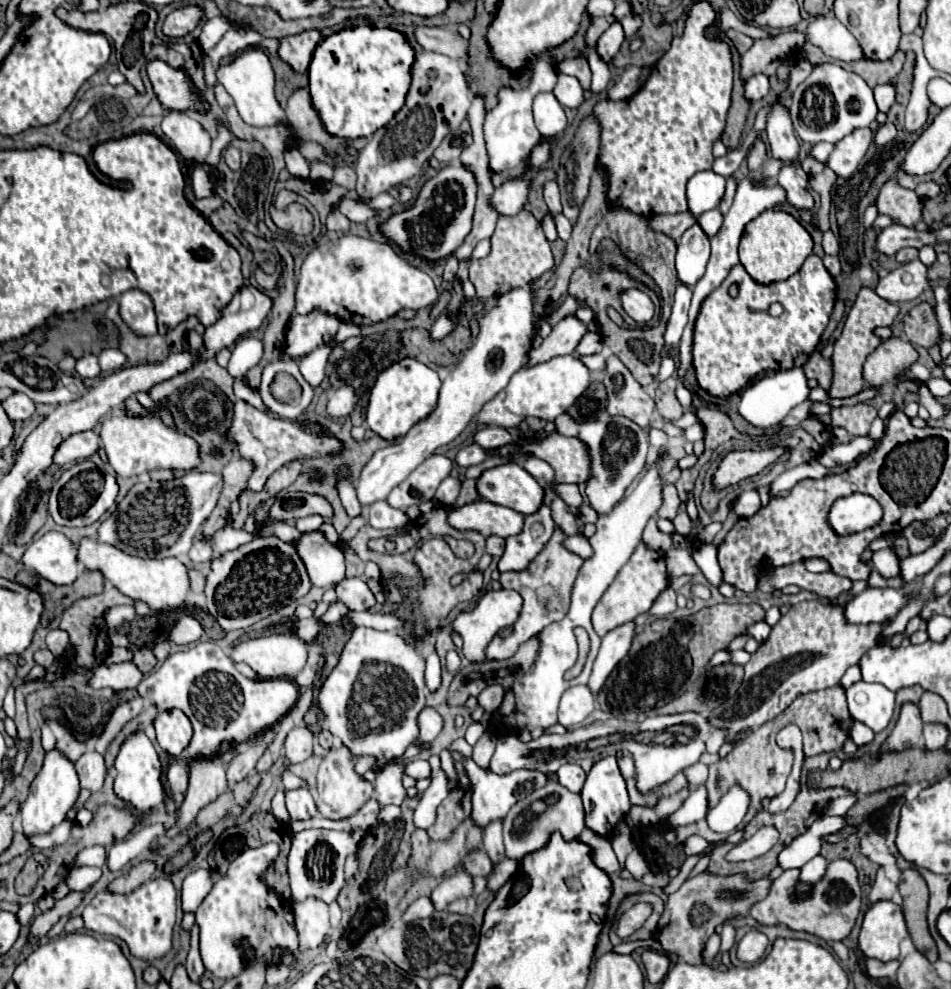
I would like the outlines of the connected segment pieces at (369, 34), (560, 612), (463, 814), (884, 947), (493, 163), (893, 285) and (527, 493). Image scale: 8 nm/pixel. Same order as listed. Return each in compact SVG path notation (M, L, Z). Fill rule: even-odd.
M360 25L326 37L308 67L310 99L324 129L340 139L360 139L384 127L404 105L412 61L412 47L394 29Z
M556 527L552 539L536 555L536 559L528 565L528 569L524 569L520 573L508 571L508 573L500 575L502 587L514 589L516 593L520 593L520 597L524 599L524 605L522 605L518 621L512 625L512 629L504 629L486 647L486 659L488 661L510 659L524 641L528 641L532 635L540 633L550 623L564 619L564 615L568 613L570 597L572 597L572 583L576 581L576 571L580 571L580 563L584 563L584 561L582 561L580 555L568 551L564 547L564 541L566 541L566 535L560 531L560 527Z
M448 785L448 797L436 809L436 823L428 829L430 839L444 841L456 833L456 827L470 817L472 789L460 785Z
M878 901L866 911L858 947L866 957L892 961L898 959L904 937L908 937L908 931L902 909L892 901Z
M538 57L532 61L530 67L530 83L524 89L512 89L512 87L500 87L498 91L498 103L486 113L484 121L484 139L490 153L490 167L496 173L508 173L522 169L532 153L532 147L536 147L542 139L540 131L534 125L532 119L532 101L540 91L552 91L556 85L556 69L548 63L546 57Z
M914 259L882 277L876 287L876 293L892 303L912 301L926 289L928 285L928 279L924 279L926 273L928 269L924 269L924 263L920 259Z
M516 463L484 471L478 477L478 493L496 505L532 515L544 505L544 487Z

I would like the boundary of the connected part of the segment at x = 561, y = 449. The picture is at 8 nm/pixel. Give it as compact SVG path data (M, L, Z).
M554 431L550 437L546 437L538 443L530 443L526 447L506 445L496 451L490 451L490 455L494 455L494 453L506 455L506 453L514 453L514 451L530 451L532 455L548 461L552 465L552 469L556 471L558 483L584 485L588 481L592 457L588 455L588 447L582 439L576 439L576 437L568 439Z

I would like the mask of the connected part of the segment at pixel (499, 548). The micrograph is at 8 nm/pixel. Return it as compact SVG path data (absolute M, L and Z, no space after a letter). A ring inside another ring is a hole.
M490 535L486 537L486 553L490 553L492 557L500 557L504 553L504 539L502 537L496 537L496 535Z

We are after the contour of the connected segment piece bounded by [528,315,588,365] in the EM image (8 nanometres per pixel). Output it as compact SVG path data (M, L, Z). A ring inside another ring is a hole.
M576 315L564 317L560 323L554 325L552 333L542 341L542 345L528 353L528 365L544 363L560 355L572 355L586 333L586 325Z

